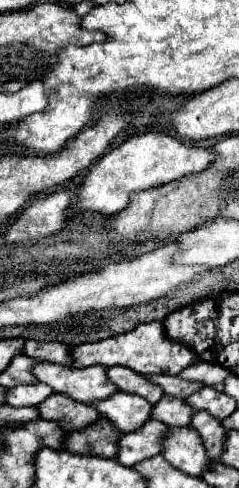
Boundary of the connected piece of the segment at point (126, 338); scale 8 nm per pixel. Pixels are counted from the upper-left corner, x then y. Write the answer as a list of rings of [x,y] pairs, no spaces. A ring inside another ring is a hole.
[[[153,321],[153,323],[141,323],[129,333],[121,333],[97,343],[83,343],[73,349],[69,349],[71,355],[71,367],[89,367],[89,365],[103,365],[103,367],[129,367],[135,373],[141,375],[153,375],[153,373],[165,373],[165,375],[177,375],[181,369],[185,369],[189,363],[195,361],[193,351],[181,343],[173,343],[171,339],[165,337],[163,325]],[[85,363],[85,365],[83,365]]]

